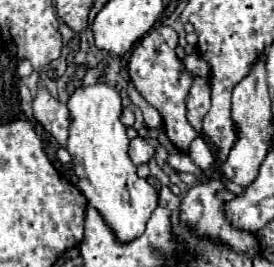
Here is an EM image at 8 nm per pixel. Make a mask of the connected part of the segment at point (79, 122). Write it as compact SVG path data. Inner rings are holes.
M98 81L96 85L80 85L68 99L70 111L70 137L68 153L74 163L74 173L78 177L76 187L86 195L88 203L100 211L104 221L112 227L120 241L132 241L144 233L146 221L158 207L160 195L146 181L136 175L136 165L128 157L128 137L126 127L120 121L122 99L120 93Z

